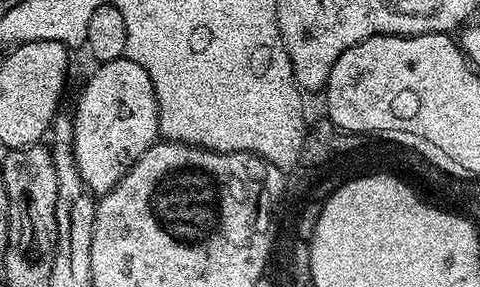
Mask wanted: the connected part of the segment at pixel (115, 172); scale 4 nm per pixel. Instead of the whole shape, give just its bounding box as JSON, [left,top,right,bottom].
[71,55,160,195]

